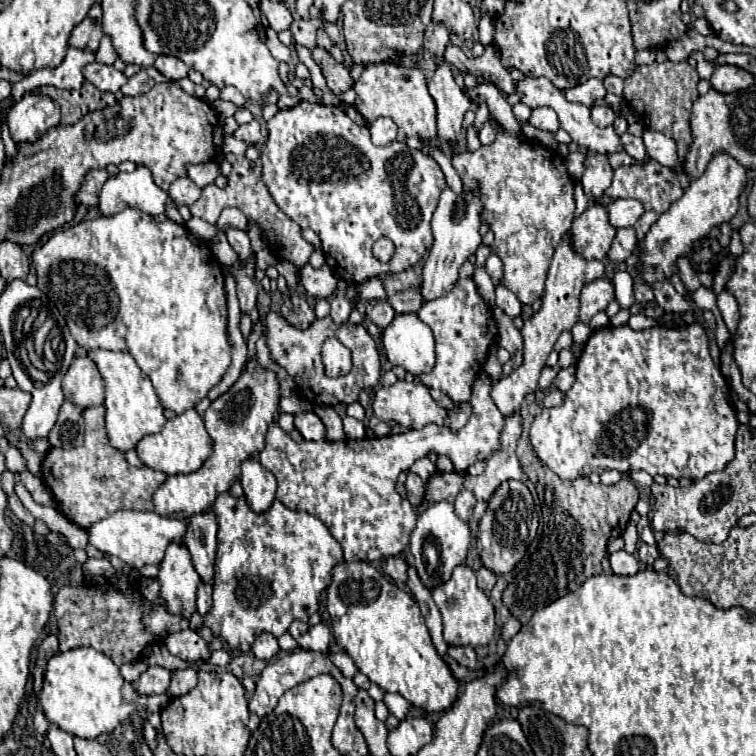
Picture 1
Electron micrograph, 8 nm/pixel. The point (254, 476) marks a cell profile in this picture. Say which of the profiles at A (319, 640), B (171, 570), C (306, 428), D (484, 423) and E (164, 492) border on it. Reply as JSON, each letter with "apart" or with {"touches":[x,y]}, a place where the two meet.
{"A":"apart","B":"apart","C":"apart","D":{"touches":[271,472]},"E":{"touches":[242,462]}}

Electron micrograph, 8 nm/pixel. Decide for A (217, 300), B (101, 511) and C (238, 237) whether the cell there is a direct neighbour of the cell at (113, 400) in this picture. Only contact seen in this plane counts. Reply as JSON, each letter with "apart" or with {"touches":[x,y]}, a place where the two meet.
{"A":{"touches":[139,368]},"B":{"touches":[107,435]},"C":"apart"}

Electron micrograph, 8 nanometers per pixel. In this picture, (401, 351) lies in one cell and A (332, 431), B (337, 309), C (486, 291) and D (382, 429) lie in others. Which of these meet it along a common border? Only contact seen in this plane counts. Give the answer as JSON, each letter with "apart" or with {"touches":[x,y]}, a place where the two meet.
{"A":"apart","B":"apart","C":"apart","D":"apart"}

